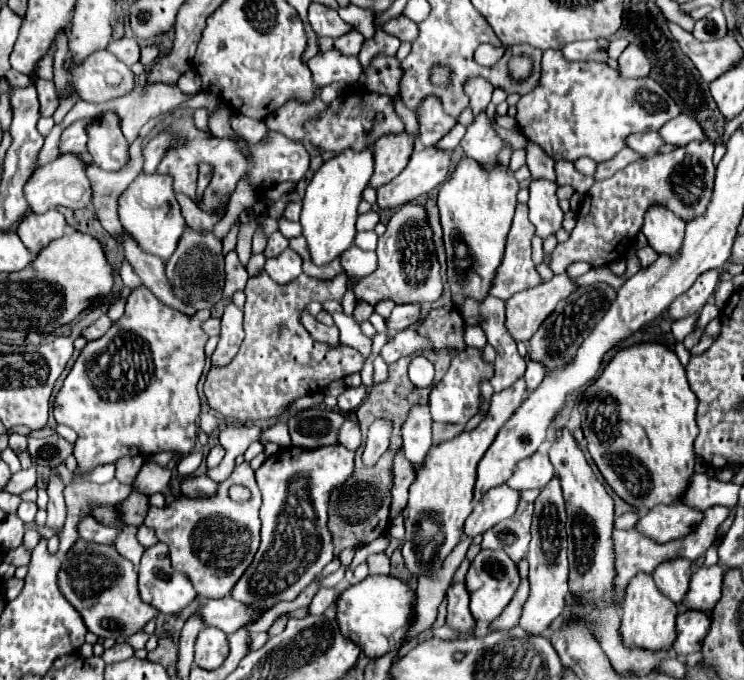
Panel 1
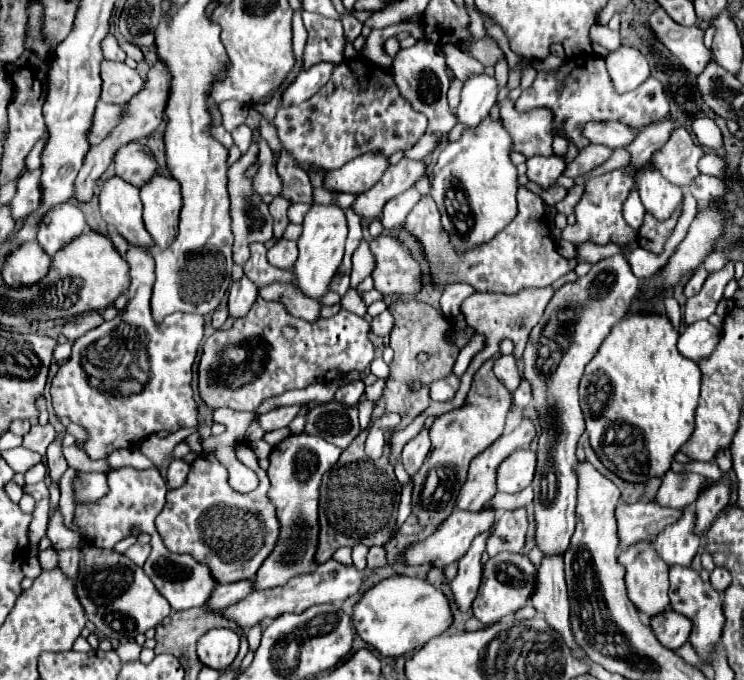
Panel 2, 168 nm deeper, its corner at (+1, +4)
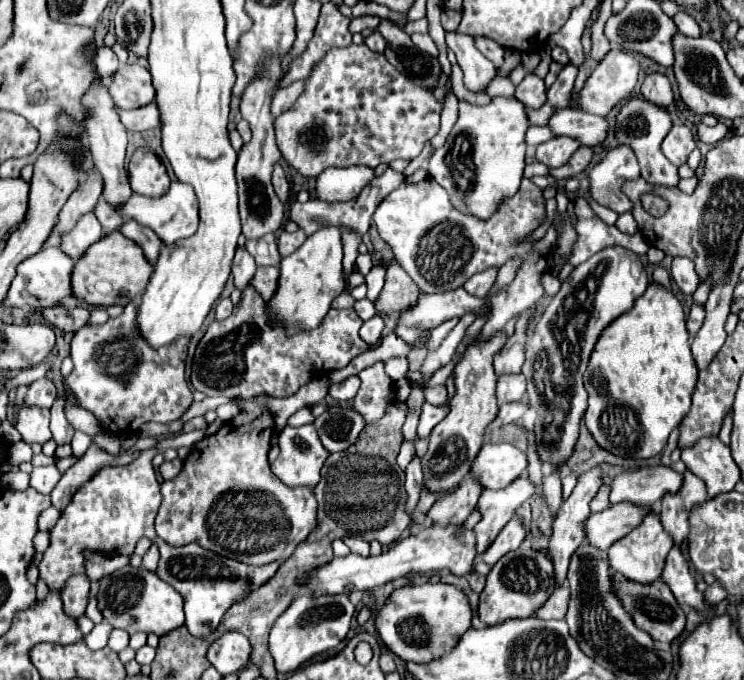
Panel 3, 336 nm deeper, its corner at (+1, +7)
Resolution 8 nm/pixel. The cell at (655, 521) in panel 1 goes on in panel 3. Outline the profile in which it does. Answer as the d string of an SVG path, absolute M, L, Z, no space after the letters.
M629 501L609 505L605 511L593 513L585 521L585 533L587 533L585 539L591 541L591 545L599 547L601 551L609 551L609 547L615 541L631 533L639 523L643 523L645 517L647 507Z

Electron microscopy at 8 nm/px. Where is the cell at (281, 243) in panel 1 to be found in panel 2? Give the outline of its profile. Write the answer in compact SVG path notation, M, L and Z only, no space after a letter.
M275 196L273 202L269 204L269 210L271 210L271 216L275 218L275 238L279 240L283 236L283 230L287 228L289 220L287 220L287 208L291 206L291 200L283 198L283 196Z

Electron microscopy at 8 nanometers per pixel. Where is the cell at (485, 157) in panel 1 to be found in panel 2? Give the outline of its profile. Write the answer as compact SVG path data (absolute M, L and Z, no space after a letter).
M469 74L463 90L461 90L461 104L457 108L459 120L467 124L467 128L479 124L497 102L497 80L493 76L483 74Z

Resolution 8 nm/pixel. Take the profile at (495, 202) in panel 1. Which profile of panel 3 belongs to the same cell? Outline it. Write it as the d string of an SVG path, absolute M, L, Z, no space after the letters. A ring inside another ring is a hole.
M497 97L485 107L469 105L469 103L459 103L459 119L447 137L445 145L437 149L429 161L429 173L431 177L449 193L449 199L455 209L461 213L473 215L477 219L489 219L499 205L517 193L519 183L523 179L523 167L525 167L525 131L527 131L527 117L525 117L525 107L517 99L505 99ZM459 151L469 151L465 163L459 163Z

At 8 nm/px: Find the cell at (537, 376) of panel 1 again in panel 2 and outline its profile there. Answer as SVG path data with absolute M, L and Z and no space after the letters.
M521 382L521 386L513 392L513 406L519 406L519 408L525 408L531 400L531 386L529 382Z

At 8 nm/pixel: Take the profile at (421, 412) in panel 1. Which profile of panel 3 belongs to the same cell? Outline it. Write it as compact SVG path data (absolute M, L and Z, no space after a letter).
M415 455L413 461L407 465L407 481L405 481L405 489L407 489L407 513L411 513L419 501L419 493L423 489L423 471L421 471L421 459Z

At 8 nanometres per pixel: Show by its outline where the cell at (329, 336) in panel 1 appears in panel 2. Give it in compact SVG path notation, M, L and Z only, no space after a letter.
M273 282L267 284L263 288L259 288L259 296L265 300L275 300L281 302L287 312L295 318L303 318L303 320L317 320L319 316L319 302L303 296L303 292L297 292L295 286L291 284L281 284L281 282Z

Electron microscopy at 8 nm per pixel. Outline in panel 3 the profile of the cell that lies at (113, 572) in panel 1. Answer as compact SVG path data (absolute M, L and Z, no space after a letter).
M125 565L121 571L115 571L109 577L103 577L97 581L97 607L103 613L105 621L111 627L123 629L129 635L133 633L155 633L163 635L179 625L183 625L183 597L171 589L165 581L161 581L153 571L147 571L143 567L131 567Z

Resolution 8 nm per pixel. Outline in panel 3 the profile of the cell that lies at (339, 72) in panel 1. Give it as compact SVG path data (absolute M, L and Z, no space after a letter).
M295 81L295 83L291 83L291 85L287 85L287 87L283 87L283 89L279 89L279 91L275 93L273 105L271 105L273 117L281 115L283 111L287 111L287 109L297 101L297 97L303 93L305 83L307 83L307 81Z

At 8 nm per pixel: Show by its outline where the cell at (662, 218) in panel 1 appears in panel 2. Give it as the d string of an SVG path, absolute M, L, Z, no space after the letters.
M643 168L637 176L637 190L645 210L653 212L657 220L665 220L683 200L683 188L667 182L659 170Z

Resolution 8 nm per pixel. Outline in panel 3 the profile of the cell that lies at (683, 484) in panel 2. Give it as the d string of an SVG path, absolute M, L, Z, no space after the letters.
M649 467L623 471L611 481L611 503L631 501L643 507L655 507L665 493L677 493L683 485L683 475L669 467Z

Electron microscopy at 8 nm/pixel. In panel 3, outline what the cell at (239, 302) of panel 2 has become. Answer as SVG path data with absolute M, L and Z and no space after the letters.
M237 249L235 259L233 259L233 281L237 289L245 289L251 285L251 279L255 277L257 265L253 261L253 257L245 251L245 249Z

